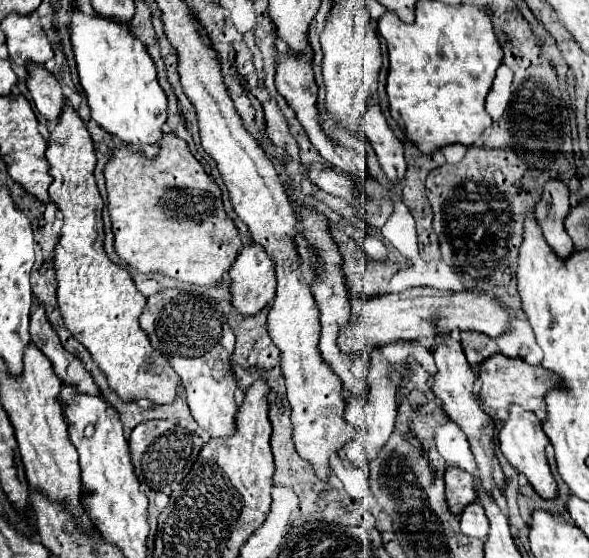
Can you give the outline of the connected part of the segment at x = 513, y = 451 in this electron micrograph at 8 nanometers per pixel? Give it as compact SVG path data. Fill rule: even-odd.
M512 407L510 409L510 415L504 423L504 427L500 429L500 451L502 455L508 459L508 463L518 469L520 473L524 473L524 477L528 479L528 483L534 487L534 491L538 495L542 495L542 499L556 499L558 497L558 485L550 473L550 467L548 467L548 461L546 461L546 445L550 443L546 433L542 431L542 423L540 419L530 413L530 411L524 411L520 407Z

